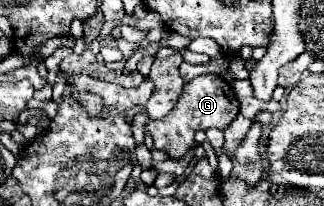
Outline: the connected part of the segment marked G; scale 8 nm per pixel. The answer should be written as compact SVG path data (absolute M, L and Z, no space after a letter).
M198 75L196 79L184 85L184 91L174 109L168 115L164 115L164 119L148 119L144 129L152 135L156 149L164 151L172 159L180 159L186 153L186 149L194 143L196 131L206 131L210 127L226 129L236 119L238 109L240 105L232 85L226 85L226 81L218 75Z

